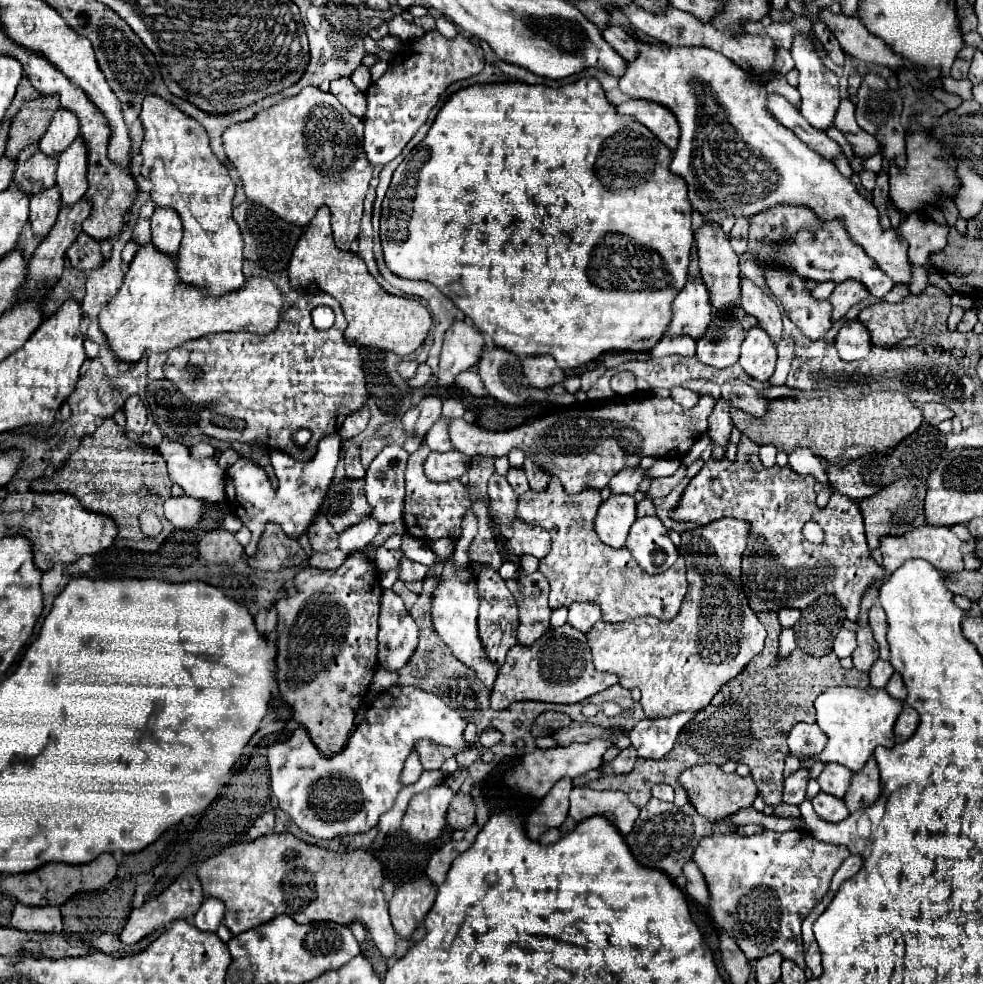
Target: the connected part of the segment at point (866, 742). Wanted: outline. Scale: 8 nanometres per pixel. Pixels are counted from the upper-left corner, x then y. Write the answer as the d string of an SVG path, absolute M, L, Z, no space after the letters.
M830 687L816 701L816 717L820 729L828 735L828 745L818 757L820 761L840 763L852 771L860 771L878 745L894 745L894 721L902 711L902 701L890 697L886 689L858 689L858 687Z

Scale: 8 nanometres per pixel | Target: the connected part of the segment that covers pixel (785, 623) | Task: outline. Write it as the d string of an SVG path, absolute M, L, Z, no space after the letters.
M780 609L778 617L780 617L780 625L782 627L794 627L794 623L800 619L800 611L798 609Z

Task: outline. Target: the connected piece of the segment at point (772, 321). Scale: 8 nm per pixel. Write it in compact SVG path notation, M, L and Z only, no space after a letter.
M742 279L740 307L746 313L758 317L760 327L766 329L766 333L772 339L780 339L782 337L782 313L780 313L778 305L774 303L774 299L768 293L764 293L760 287L756 287L748 279Z

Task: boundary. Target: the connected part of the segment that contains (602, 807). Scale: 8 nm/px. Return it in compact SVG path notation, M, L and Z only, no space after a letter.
M574 787L572 789L572 793L570 793L570 817L574 817L576 821L584 821L592 815L604 815L608 811L616 815L616 827L622 835L630 833L630 829L634 827L634 821L638 819L638 813L640 813L640 809L622 791L594 791L590 787Z

